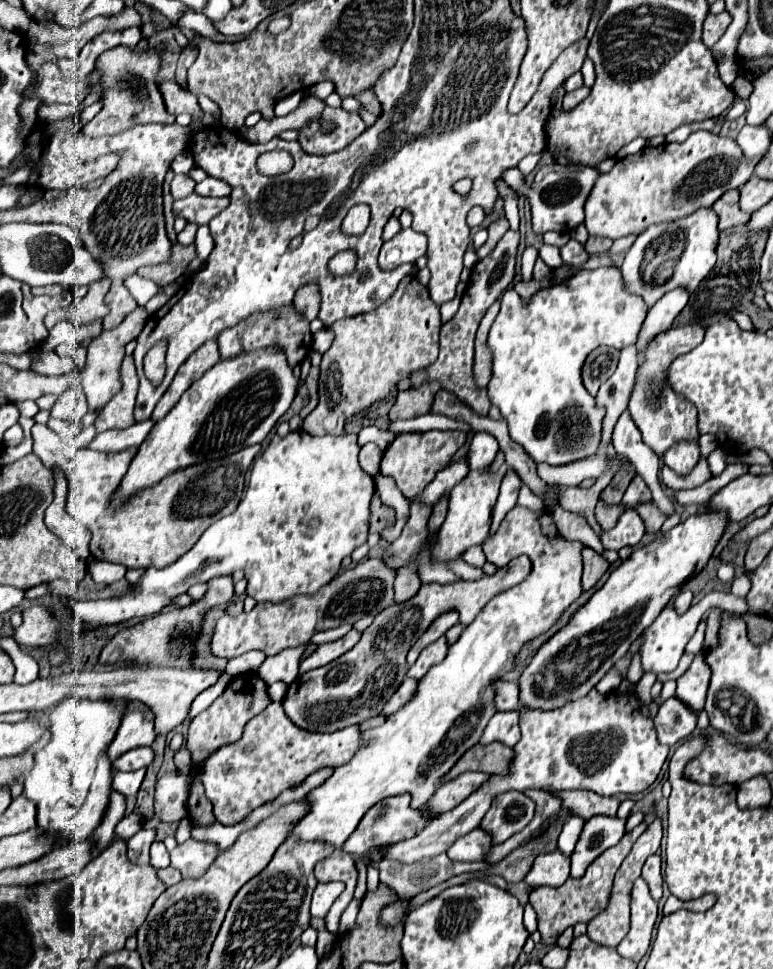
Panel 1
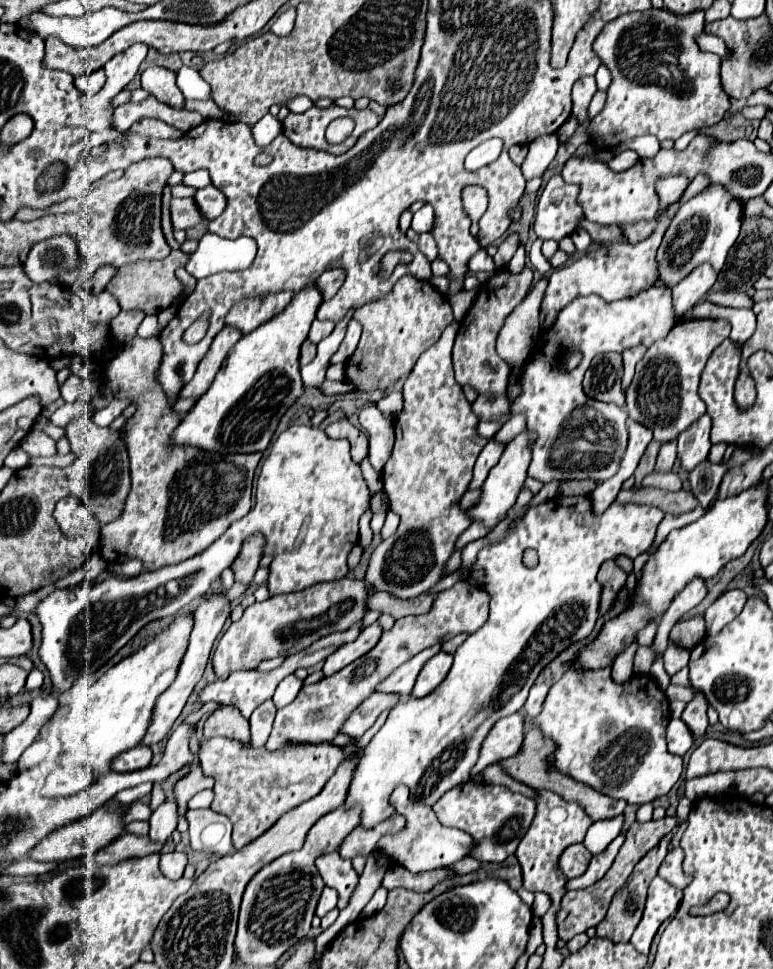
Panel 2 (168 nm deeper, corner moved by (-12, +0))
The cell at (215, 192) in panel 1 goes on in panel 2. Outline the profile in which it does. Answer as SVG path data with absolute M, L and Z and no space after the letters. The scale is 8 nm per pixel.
M213 184L197 190L195 202L203 208L203 214L205 214L205 218L209 218L209 220L215 220L215 218L223 212L223 208L227 206L225 196L223 196L223 194L219 192L219 188L215 188Z

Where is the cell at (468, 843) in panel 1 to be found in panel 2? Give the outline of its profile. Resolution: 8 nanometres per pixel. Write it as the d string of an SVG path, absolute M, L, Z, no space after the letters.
M399 786L393 792L391 802L395 804L397 814L403 814L407 818L407 826L393 836L385 836L385 840L381 840L381 844L377 848L385 850L397 864L403 864L407 870L417 874L417 872L433 870L439 866L451 866L451 864L471 856L471 852L475 848L475 840L467 832L439 824L433 808L421 806L421 804L409 804L409 788Z

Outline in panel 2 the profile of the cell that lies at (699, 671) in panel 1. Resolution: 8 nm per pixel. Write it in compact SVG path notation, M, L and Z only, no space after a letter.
M695 690L693 700L687 702L683 716L681 716L689 724L689 730L693 732L693 736L705 734L705 730L707 730L707 708L709 708L709 702L707 702L705 694Z

